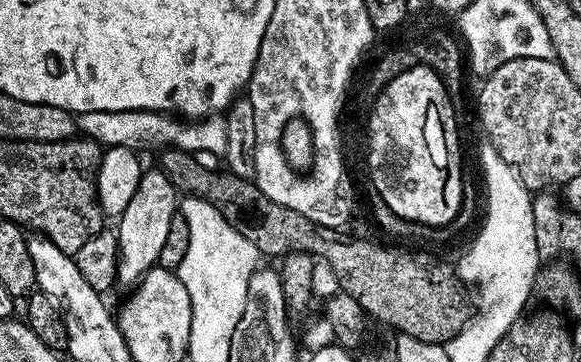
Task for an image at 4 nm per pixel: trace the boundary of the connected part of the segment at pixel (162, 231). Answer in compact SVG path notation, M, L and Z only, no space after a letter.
M159 168L145 172L138 183L138 191L134 191L134 199L126 203L123 213L118 218L119 258L116 263L116 280L120 285L135 287L139 285L145 273L160 260L162 243L166 243L166 231L170 231L170 219L178 212L178 191L170 183L170 179Z

